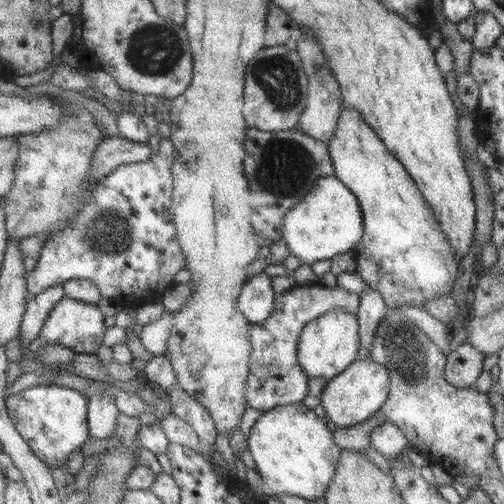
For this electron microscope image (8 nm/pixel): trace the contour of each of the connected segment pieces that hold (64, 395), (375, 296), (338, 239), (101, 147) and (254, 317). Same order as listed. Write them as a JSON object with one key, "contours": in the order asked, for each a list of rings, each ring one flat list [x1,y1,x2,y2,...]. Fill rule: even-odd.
{"contours":[[[36,385,6,398,8,411,18,431,31,445,35,455,49,467,61,467,73,452,81,451,89,438,87,397,79,390,56,385]],[[367,285,367,290,359,294,359,304,356,312,358,324,359,351,357,360,367,359,371,352,371,342,379,320,387,314,387,305,383,302,381,294]],[[335,175,319,177,313,188,285,213,282,223,281,240,290,255,308,265,351,252,363,234,363,217,357,197]],[[119,134,114,137,103,137,91,156,89,181,99,180,114,168,127,163,145,162,152,155,147,143,135,143]],[[261,272,248,278,241,286,235,307,250,323,260,323,273,310,275,294,271,289,271,280]]]}

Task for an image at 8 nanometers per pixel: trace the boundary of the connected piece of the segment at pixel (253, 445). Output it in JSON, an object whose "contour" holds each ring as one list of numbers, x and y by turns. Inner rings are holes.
{"contour":[[302,403,272,408,259,416,249,429,246,443,265,490,255,497,278,498,281,494,307,501,323,497,340,460,340,448,331,439,332,428]]}

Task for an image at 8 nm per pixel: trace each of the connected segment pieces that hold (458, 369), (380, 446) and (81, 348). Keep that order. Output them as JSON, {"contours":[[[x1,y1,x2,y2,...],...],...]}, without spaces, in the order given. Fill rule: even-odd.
{"contours":[[[467,341,448,353,444,364,445,380,456,387,473,387,483,368,483,353]],[[385,421,375,426,370,434,370,447,375,448,387,461,405,454,408,445,405,434,393,422]],[[65,296,61,302,53,308,53,312,49,315,41,330,41,336,31,344,31,351,37,352,45,343,47,345,63,344,78,353,90,354,96,352,101,346,101,336,103,336,103,316,97,310,97,306,87,304,83,300]]]}

